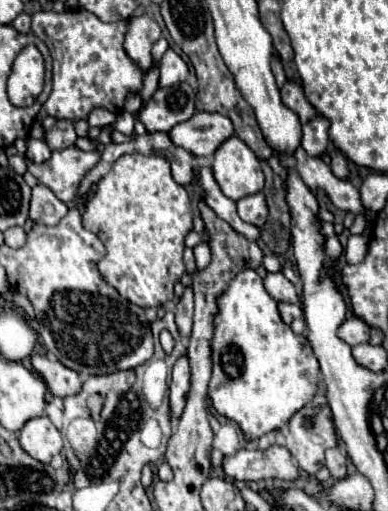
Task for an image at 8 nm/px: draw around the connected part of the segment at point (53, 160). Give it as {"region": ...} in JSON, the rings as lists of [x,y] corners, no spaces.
{"region":[[[77,146],[55,150],[53,156],[43,164],[25,158],[27,170],[37,178],[37,182],[51,188],[53,194],[65,204],[75,198],[79,180],[87,170],[91,170],[91,166],[97,164],[97,160],[99,152],[83,152]]]}

